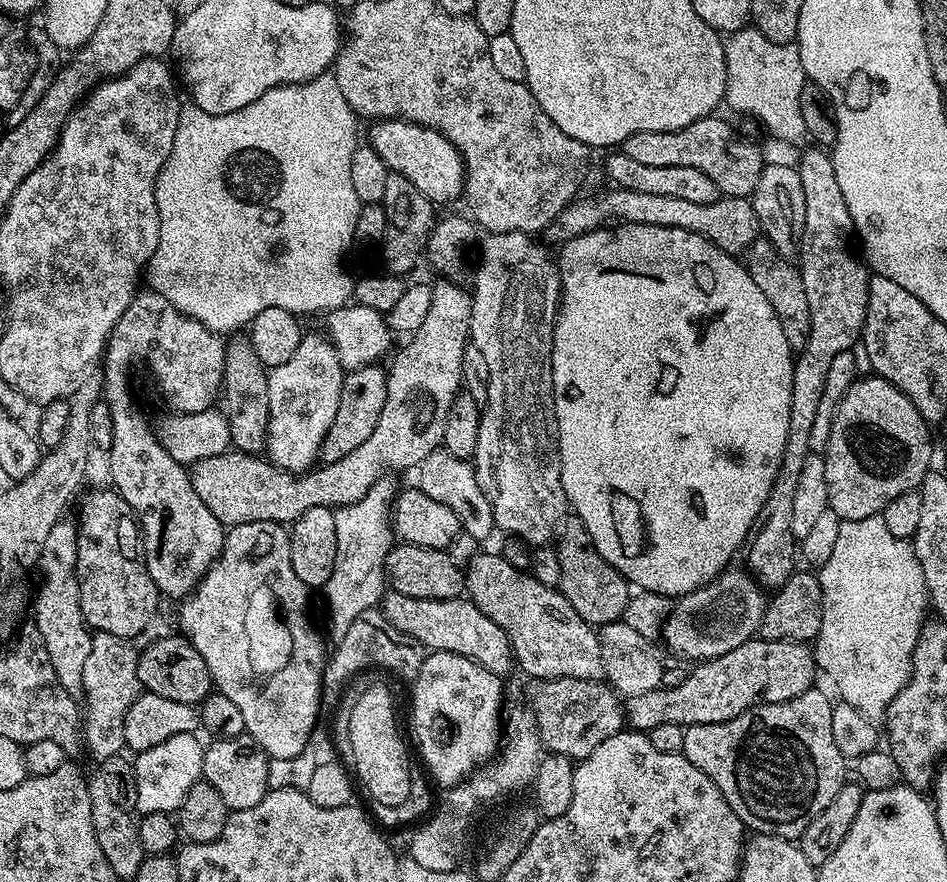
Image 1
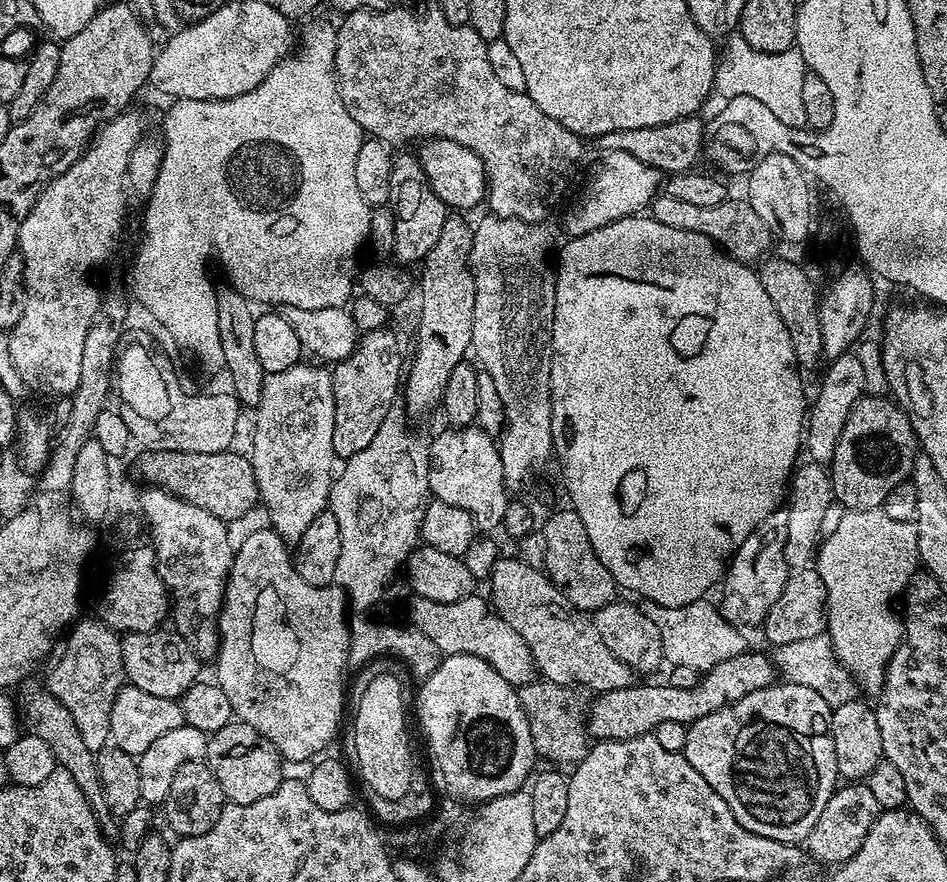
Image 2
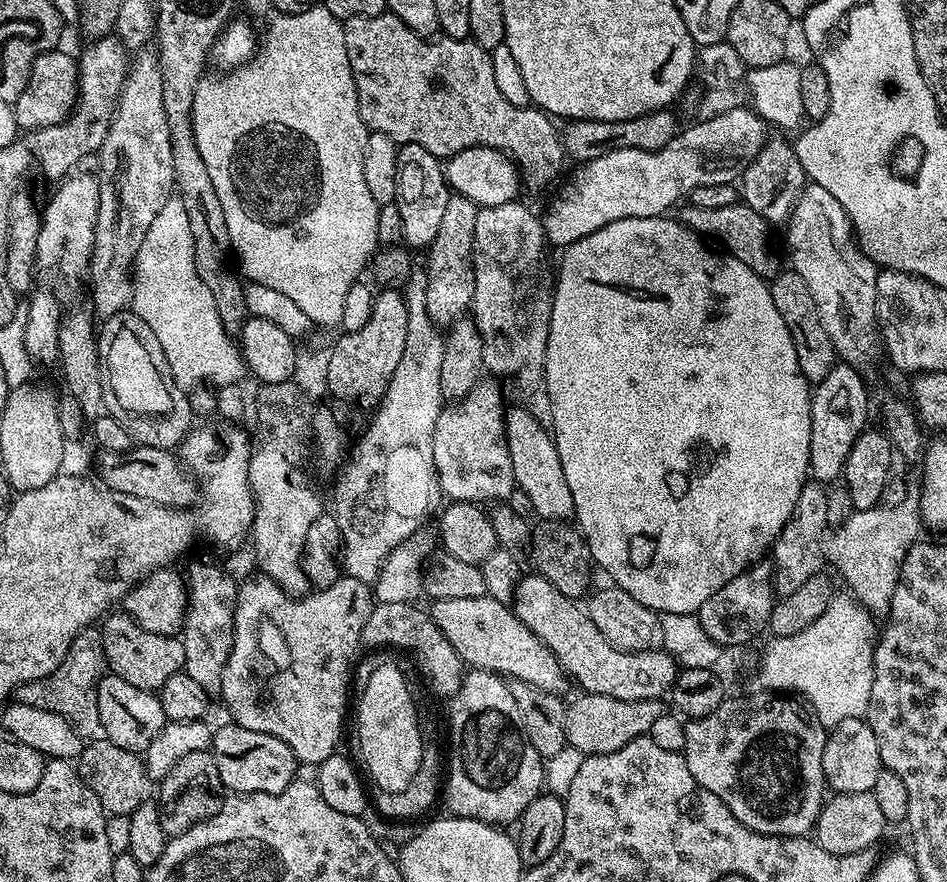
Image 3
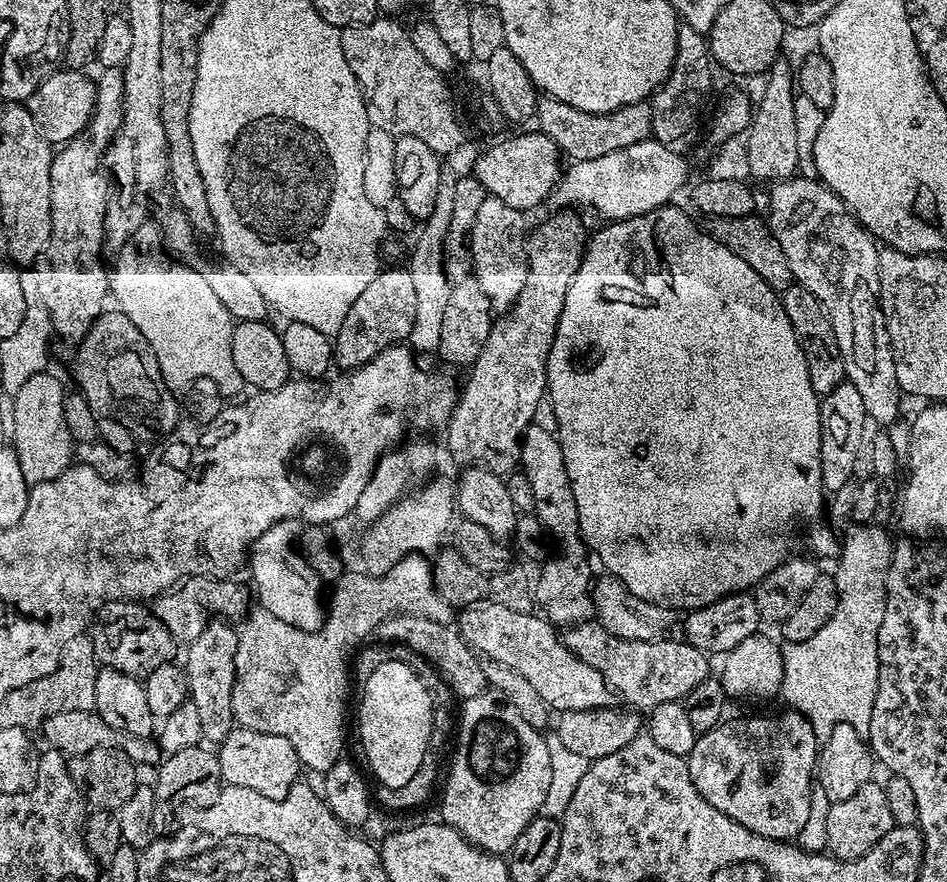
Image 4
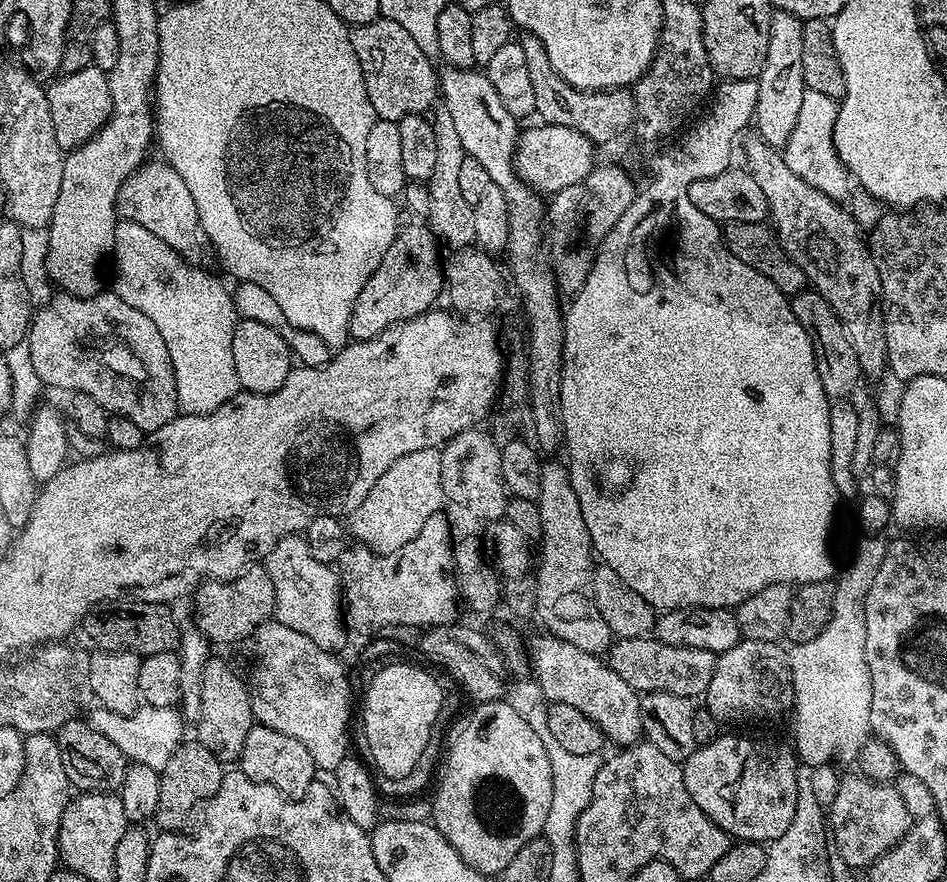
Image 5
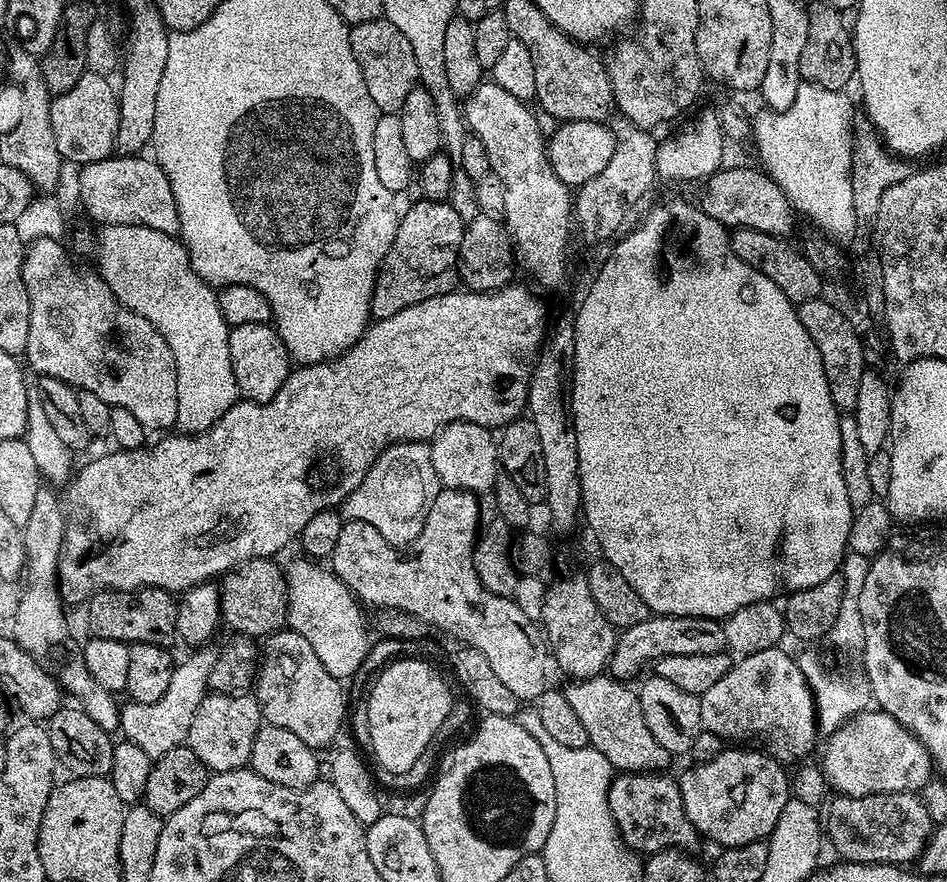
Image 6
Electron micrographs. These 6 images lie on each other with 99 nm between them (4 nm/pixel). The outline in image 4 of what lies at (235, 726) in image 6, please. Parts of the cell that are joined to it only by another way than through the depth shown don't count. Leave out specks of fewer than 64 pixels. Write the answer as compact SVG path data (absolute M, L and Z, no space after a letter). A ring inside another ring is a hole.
M213 619L202 630L198 638L194 638L187 645L188 661L183 661L184 673L188 676L188 690L191 703L198 706L198 714L202 717L204 740L219 742L225 740L236 724L234 708L234 682L236 681L236 667L234 654L240 652L238 646L239 631L231 628L231 623L223 619Z

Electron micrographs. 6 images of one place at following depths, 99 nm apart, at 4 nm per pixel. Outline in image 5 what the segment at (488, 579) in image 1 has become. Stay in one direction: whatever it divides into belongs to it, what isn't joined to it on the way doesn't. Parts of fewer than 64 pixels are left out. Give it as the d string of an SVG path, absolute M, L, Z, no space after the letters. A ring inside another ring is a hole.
M648 636L617 639L606 653L606 663L636 692L665 692L689 698L700 698L714 678L717 653L674 646Z

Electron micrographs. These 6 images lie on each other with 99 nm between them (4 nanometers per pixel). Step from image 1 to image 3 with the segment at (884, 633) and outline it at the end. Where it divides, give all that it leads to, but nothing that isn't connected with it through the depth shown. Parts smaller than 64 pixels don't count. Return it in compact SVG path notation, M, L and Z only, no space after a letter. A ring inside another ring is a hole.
M906 498L906 502L889 508L861 508L831 533L830 564L836 567L835 575L844 579L844 588L861 607L872 614L887 613L900 577L902 562L910 546L921 539L920 532L922 521L920 511L916 509L916 500Z

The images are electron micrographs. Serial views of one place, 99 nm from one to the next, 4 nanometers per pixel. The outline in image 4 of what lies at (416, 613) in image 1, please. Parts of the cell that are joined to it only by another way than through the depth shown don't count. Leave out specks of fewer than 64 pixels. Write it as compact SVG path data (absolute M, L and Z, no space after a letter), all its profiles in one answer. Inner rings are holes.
M486 599L481 600L479 604L472 604L463 609L459 616L460 637L471 646L473 652L494 662L502 662L502 666L510 666L510 670L518 670L518 674L522 674L522 678L526 678L526 682L530 682L530 686L534 686L538 698L542 698L542 702L549 709L565 712L566 710L594 710L595 708L613 707L614 693L611 686L592 666L586 666L586 662L582 662L564 645L561 633L549 624L543 615L506 610L506 606Z

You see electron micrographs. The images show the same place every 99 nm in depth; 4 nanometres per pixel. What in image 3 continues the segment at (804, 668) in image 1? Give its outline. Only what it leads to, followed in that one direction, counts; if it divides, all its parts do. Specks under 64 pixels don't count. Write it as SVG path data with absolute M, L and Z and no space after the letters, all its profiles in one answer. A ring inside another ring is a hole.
M584 692L577 700L569 699L566 704L567 747L578 750L584 757L622 750L626 742L634 742L634 738L651 733L654 722L665 715L664 704L663 699L630 702L622 698L610 698L606 694Z

